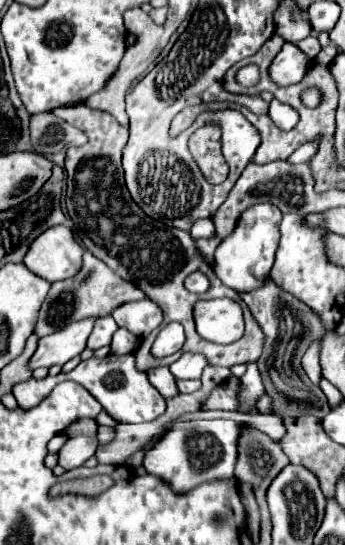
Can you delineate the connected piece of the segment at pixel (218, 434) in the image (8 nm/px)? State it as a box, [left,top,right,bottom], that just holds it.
[144,420,238,492]

